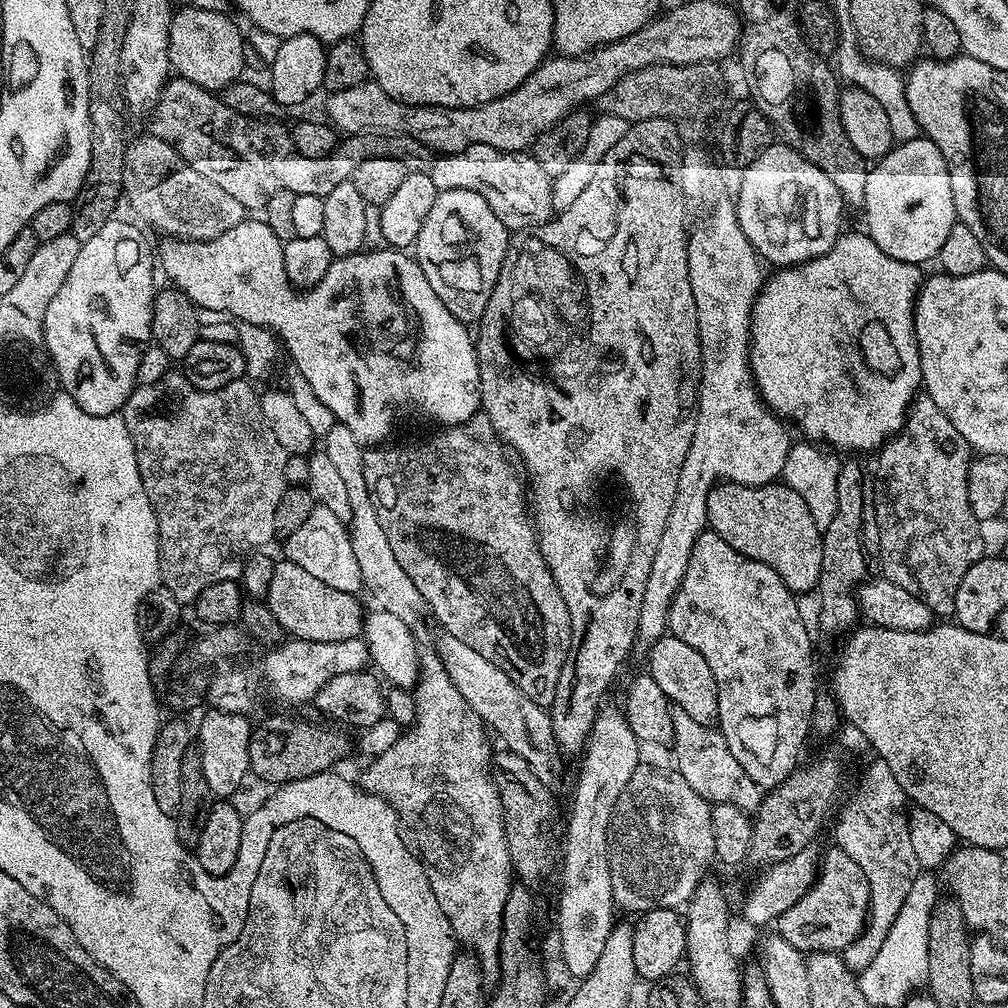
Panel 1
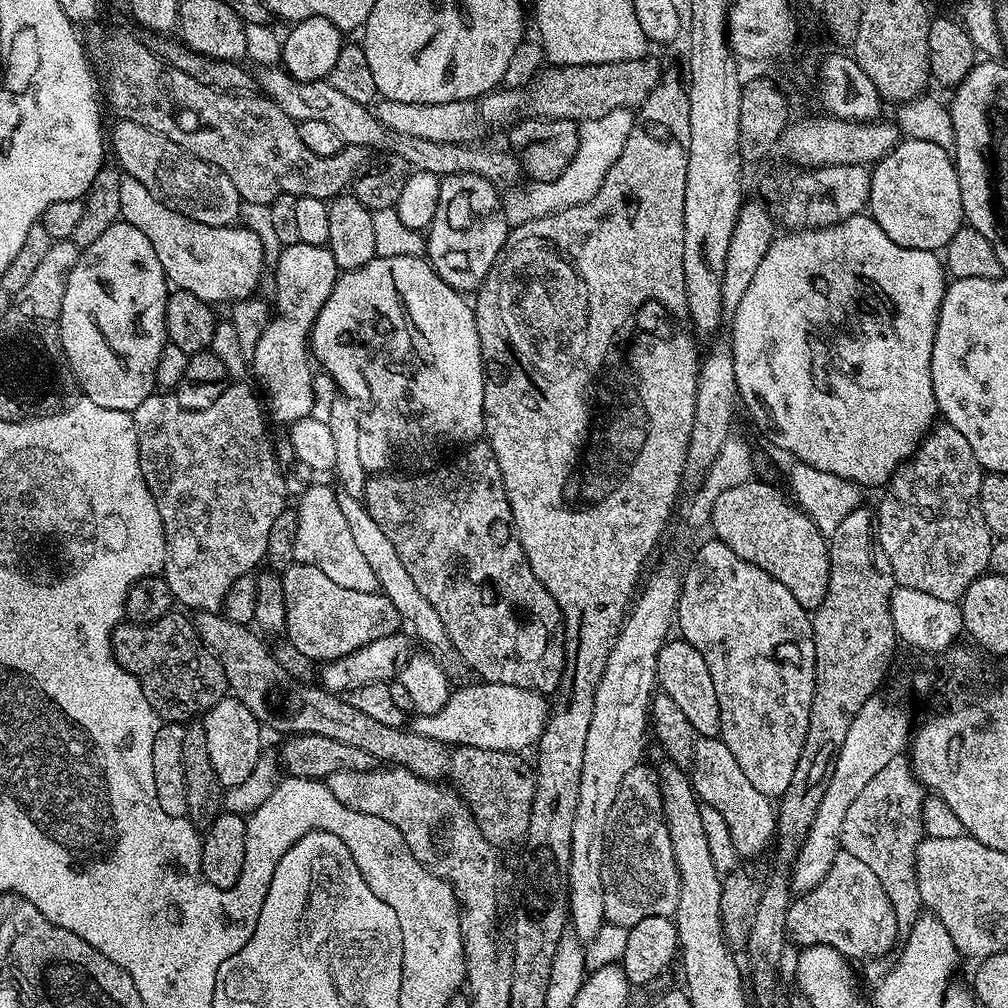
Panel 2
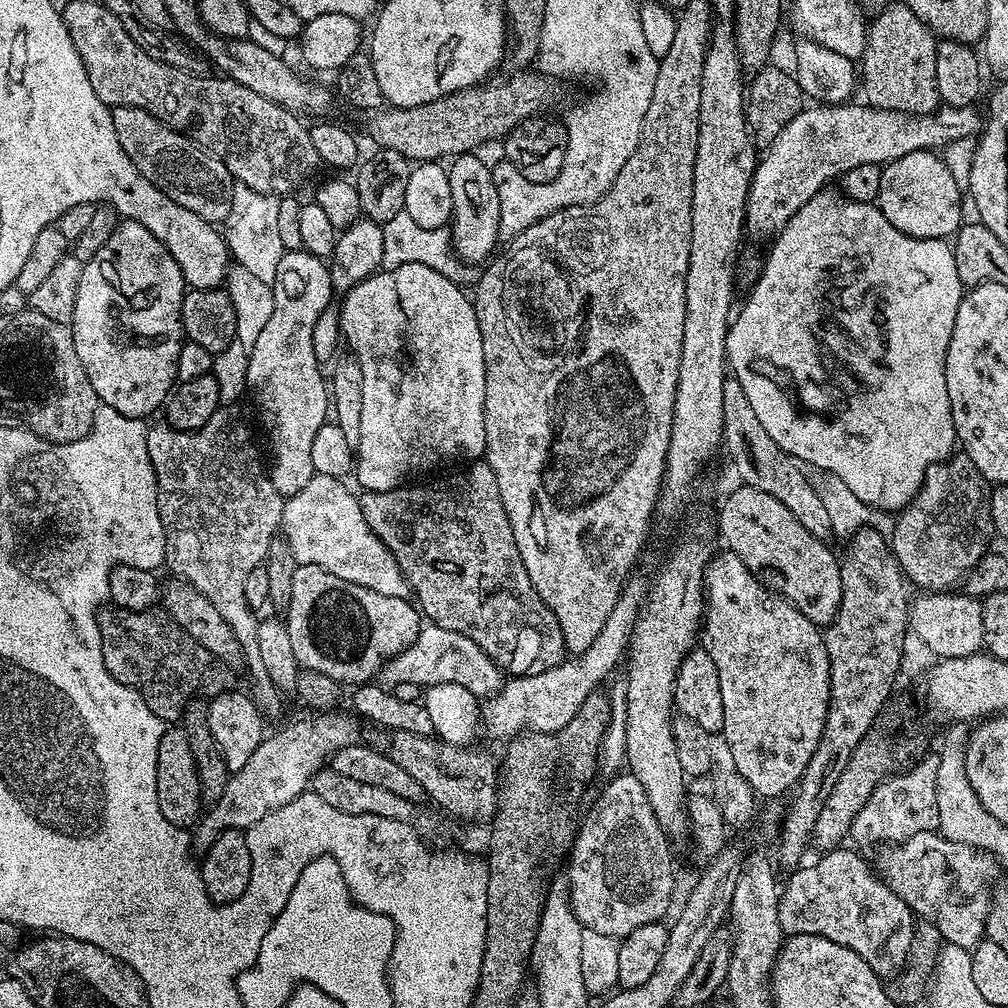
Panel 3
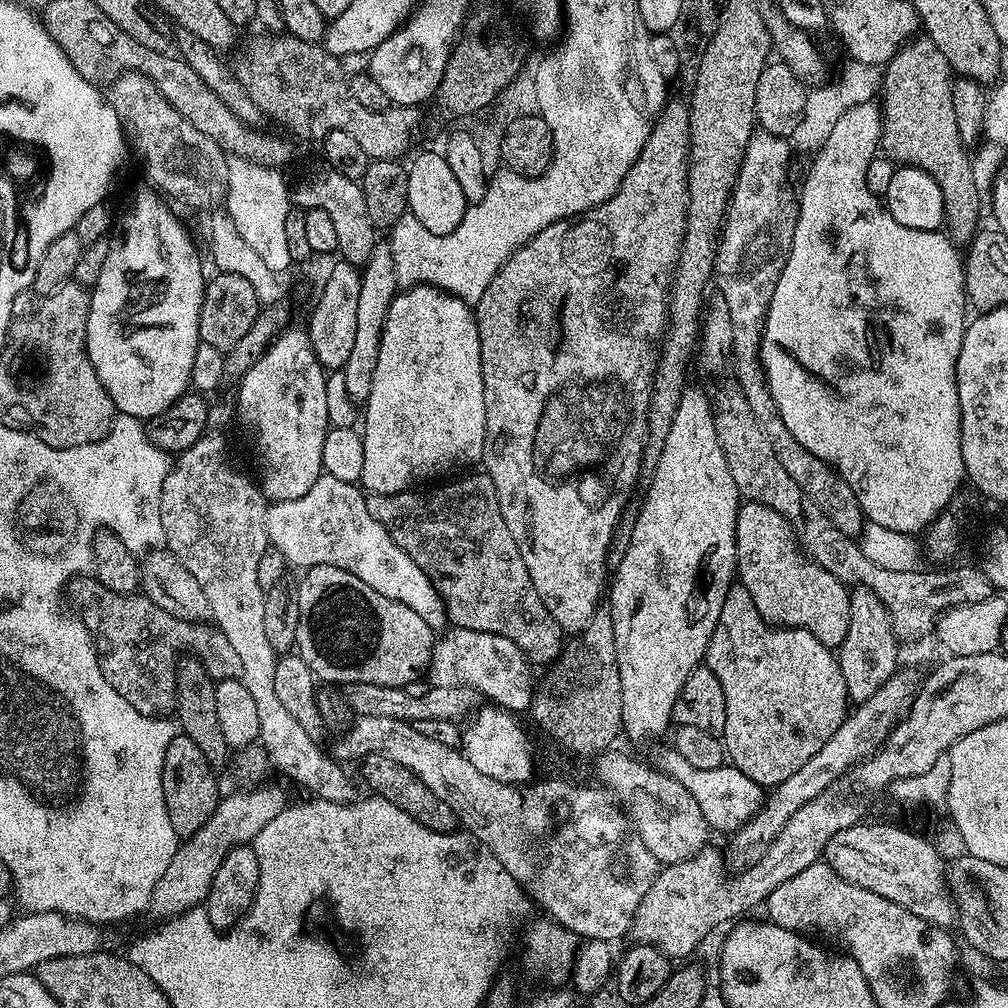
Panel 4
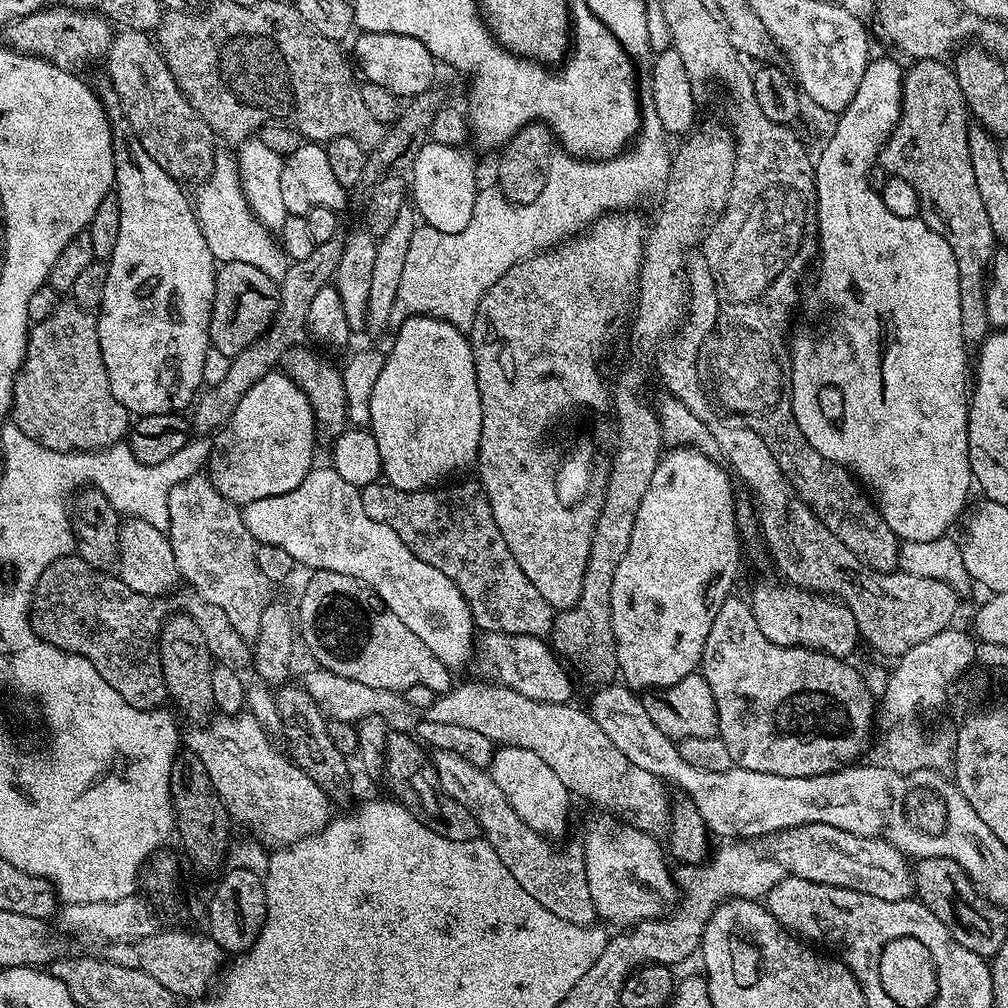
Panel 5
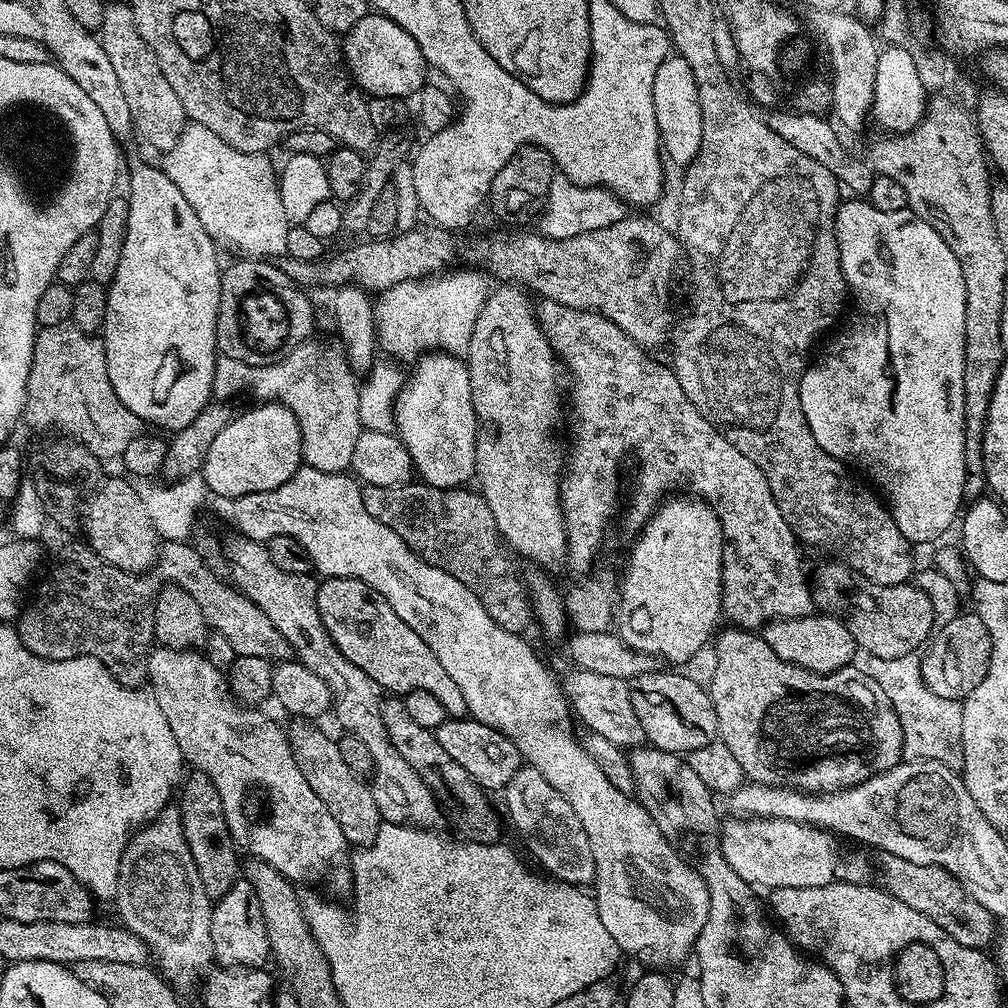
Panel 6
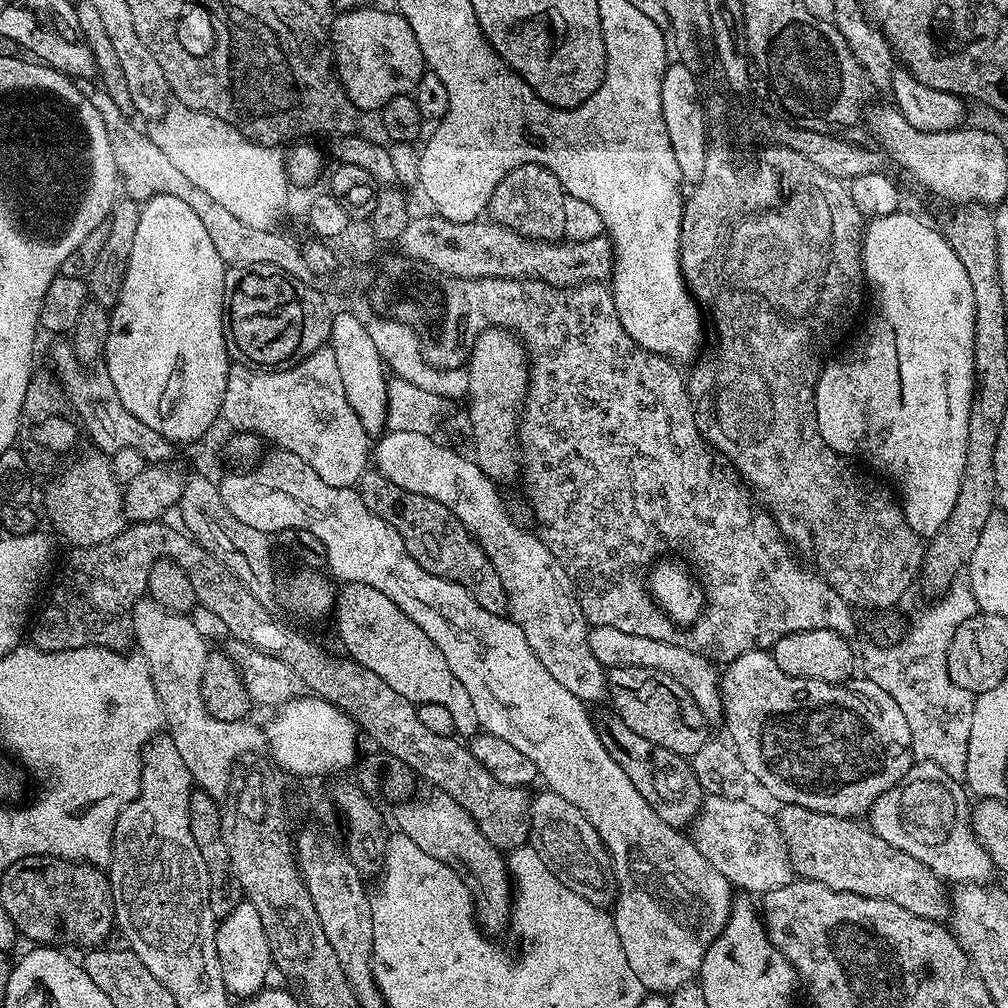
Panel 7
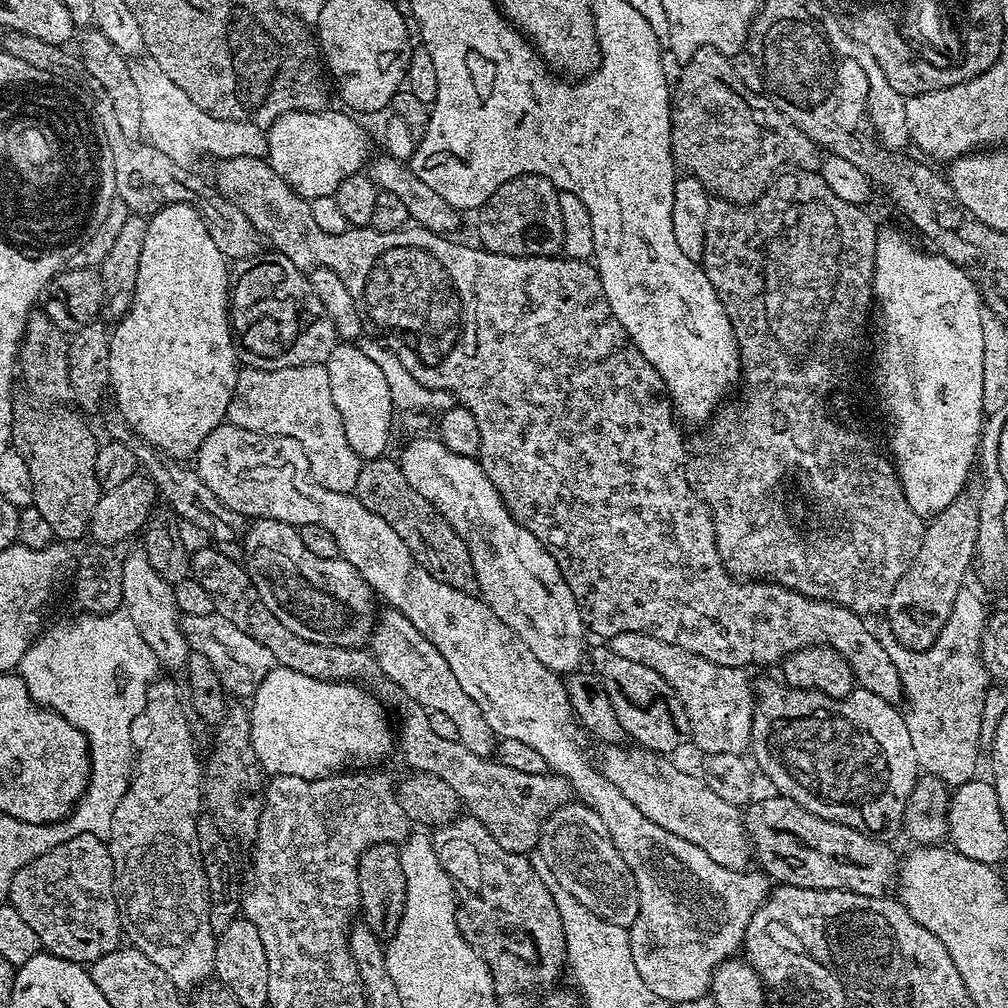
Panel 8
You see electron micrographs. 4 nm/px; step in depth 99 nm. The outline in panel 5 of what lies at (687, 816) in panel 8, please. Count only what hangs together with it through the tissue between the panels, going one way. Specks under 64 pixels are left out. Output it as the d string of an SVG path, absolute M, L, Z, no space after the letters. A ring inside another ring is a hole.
M807 824L790 828L786 833L788 849L778 856L787 875L806 878L826 886L838 886L846 890L858 890L874 898L886 898L886 902L898 902L913 895L913 865L909 857L899 852L890 842L850 834L838 830L838 826Z

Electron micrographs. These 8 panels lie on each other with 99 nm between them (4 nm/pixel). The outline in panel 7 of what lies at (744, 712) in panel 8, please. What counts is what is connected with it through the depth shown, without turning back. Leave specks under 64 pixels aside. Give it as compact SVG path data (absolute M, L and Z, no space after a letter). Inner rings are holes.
M610 626L589 627L588 641L594 658L605 669L621 668L627 664L638 664L641 668L653 668L662 674L670 674L682 690L694 698L698 710L702 710L708 722L719 721L724 714L724 703L720 697L721 673L717 665L700 652L694 652L683 642L662 642L658 638L638 638L638 634L626 634L623 630L613 630Z

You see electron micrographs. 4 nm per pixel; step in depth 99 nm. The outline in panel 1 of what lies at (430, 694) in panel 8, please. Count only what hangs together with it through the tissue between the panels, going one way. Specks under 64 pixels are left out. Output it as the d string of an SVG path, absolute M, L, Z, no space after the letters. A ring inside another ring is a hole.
M280 558L270 577L266 603L289 637L310 642L342 642L360 636L364 630L366 608L356 599L353 593L334 590L334 586L326 586L314 574L306 574L302 566Z

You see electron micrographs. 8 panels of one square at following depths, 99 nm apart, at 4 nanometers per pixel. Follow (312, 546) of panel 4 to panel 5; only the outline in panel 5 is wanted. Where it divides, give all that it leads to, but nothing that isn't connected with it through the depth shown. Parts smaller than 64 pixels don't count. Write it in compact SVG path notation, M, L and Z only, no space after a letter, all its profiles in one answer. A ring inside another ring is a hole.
M331 466L313 467L300 485L290 490L290 494L258 498L258 502L243 505L242 511L246 528L257 544L282 546L282 550L286 550L286 554L290 554L297 565L304 567L305 564L308 570L334 570L338 574L350 574L350 578L358 578L366 587L373 588L384 605L398 614L403 624L414 630L414 634L418 634L422 642L426 642L426 646L434 653L434 658L438 658L438 662L442 662L450 670L462 667L471 656L473 659L474 637L478 629L472 620L470 606L466 598L462 598L458 586L454 586L454 582L450 582L450 578L446 578L442 570L434 570L434 566L415 556L410 546L406 546L406 542L402 542L402 538L398 538L398 534L394 534L390 526L374 522L374 518L370 518L370 514L366 514L362 507L360 489L346 482L346 478L342 478L342 474L335 472Z

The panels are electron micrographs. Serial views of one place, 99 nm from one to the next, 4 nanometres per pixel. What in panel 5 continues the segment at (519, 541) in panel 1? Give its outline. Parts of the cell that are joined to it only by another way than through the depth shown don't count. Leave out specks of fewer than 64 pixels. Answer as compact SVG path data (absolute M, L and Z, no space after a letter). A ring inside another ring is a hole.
M387 482L367 484L360 489L362 507L366 514L374 518L374 522L382 522L382 526L390 526L412 553L422 562L434 566L434 570L442 570L454 586L466 598L470 606L470 614L477 629L481 633L501 632L502 634L526 634L527 636L547 637L552 630L554 610L538 594L538 589L522 574L522 566L514 562L514 554L510 554L510 546L506 546L506 538L502 538L502 530L498 530L498 522L494 522L494 510L488 501L488 495L479 483L456 484L453 488L436 486L423 492L407 492L398 490Z

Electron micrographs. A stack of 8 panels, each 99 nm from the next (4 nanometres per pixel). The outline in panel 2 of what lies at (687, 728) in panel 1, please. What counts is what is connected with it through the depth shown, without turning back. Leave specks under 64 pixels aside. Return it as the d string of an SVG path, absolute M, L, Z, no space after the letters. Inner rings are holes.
M714 736L697 739L692 755L690 769L692 789L703 803L714 806L722 818L726 818L726 826L730 826L730 838L734 838L737 857L756 856L764 847L773 843L776 835L777 809L773 801L762 790L757 790L742 774L742 766L738 766L738 758L730 754L730 746Z

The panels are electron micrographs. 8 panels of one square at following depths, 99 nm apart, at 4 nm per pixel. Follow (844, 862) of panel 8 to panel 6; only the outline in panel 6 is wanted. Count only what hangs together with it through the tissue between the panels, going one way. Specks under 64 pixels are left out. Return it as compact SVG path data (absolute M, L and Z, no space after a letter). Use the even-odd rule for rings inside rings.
M885 855L883 859L882 887L885 892L898 898L898 902L906 902L906 906L910 906L910 910L918 910L918 914L926 914L930 922L946 930L946 934L950 934L954 942L962 942L962 946L984 950L993 943L998 932L997 921L990 914L990 910L982 906L982 902L974 902L974 898L966 894L966 890L960 885L958 878L954 878L954 874L942 870L942 866L906 862L906 858L897 856Z

